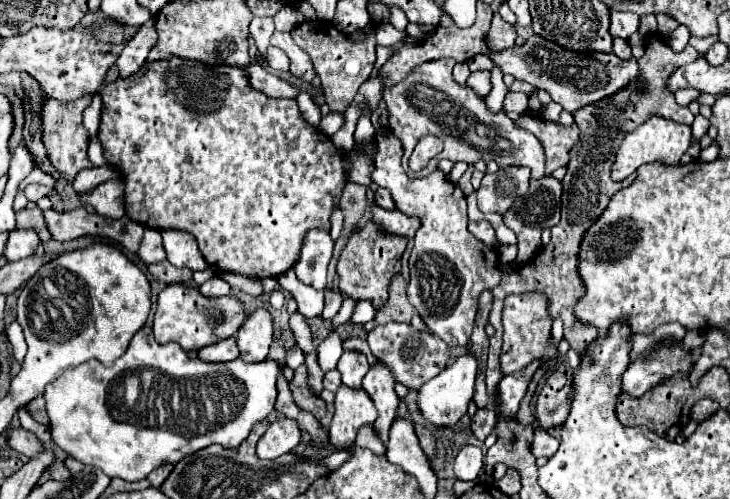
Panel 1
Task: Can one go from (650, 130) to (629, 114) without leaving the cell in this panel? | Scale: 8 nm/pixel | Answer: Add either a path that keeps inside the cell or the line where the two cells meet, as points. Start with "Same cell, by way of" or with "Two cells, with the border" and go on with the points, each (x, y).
Two cells, with the border (616, 154), (623, 144), (624, 138), (638, 128), (640, 124), (643, 124), (650, 116), (660, 115), (671, 118), (676, 122), (690, 125)

